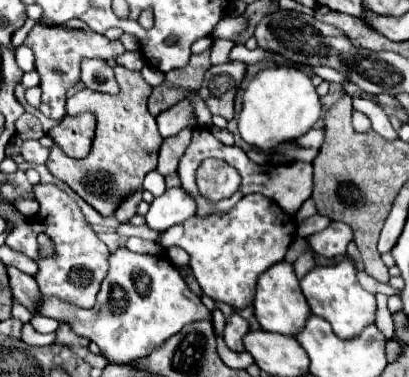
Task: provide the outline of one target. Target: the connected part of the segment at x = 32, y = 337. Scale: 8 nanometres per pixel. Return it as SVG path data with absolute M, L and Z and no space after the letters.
M23 324L23 328L21 328L21 338L23 338L23 342L27 342L27 344L51 344L53 340L55 340L55 334L39 334L39 332L35 332L33 330L33 326L31 324Z

